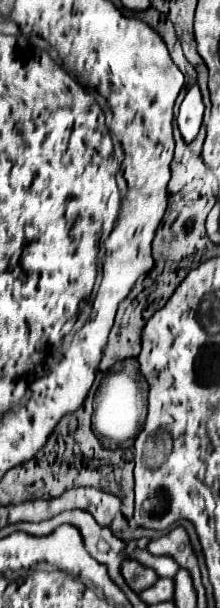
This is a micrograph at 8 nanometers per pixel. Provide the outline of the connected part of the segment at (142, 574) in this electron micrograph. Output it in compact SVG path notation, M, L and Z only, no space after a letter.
M133 558L125 560L125 564L121 566L121 570L123 570L123 576L125 576L127 584L129 584L133 590L137 590L137 592L149 588L153 582L159 580L159 576L157 576L155 570L143 566L141 562L137 562L137 560L133 560Z

